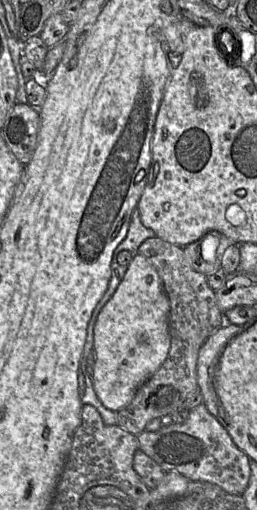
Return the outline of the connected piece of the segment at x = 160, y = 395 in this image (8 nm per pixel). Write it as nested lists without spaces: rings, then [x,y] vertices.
[[[155,236],[140,245],[138,254],[154,266],[168,296],[171,347],[161,367],[140,386],[132,401],[117,412],[117,425],[137,436],[146,430],[152,419],[172,415],[188,395],[198,388],[199,351],[210,335],[226,323],[225,315],[217,304],[215,290],[207,282],[207,276],[189,266],[182,247]]]

